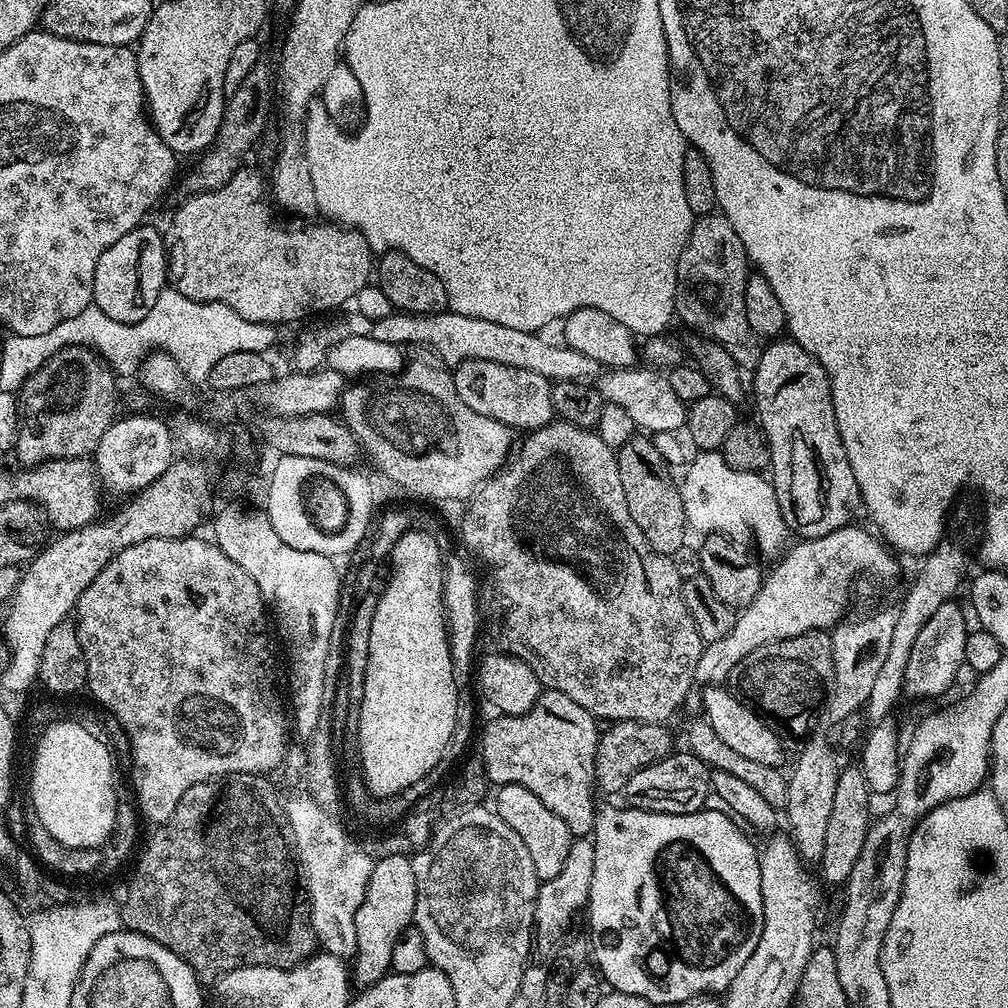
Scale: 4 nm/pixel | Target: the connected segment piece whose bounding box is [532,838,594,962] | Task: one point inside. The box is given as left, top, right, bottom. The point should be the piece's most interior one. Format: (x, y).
(559, 899)

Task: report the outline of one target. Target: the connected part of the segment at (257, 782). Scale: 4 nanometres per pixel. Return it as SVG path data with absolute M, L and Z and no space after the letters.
M234 772L226 776L218 776L214 780L203 780L186 794L178 802L174 814L162 825L155 829L156 832L144 844L144 849L139 849L140 861L132 872L132 881L124 892L124 904L119 905L121 922L123 927L130 932L137 932L146 938L154 938L162 946L174 950L183 958L190 967L195 970L196 975L204 982L215 982L228 972L239 968L294 968L297 964L303 964L309 956L317 951L316 935L312 929L312 909L310 901L302 891L302 880L298 875L298 860L294 855L293 845L289 837L280 833L281 826L285 823L285 805L276 797L276 792L268 788L263 775L250 772Z

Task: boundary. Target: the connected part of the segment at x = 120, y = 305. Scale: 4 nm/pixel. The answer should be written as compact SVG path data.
M141 226L130 230L130 234L122 234L102 258L98 258L98 266L94 270L94 290L92 303L102 310L114 322L137 324L154 310L154 302L158 302L158 294L169 283L168 252L164 244L164 233L160 228Z

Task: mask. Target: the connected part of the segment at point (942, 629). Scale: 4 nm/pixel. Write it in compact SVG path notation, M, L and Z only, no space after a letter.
M955 599L946 601L927 619L914 641L914 646L911 647L910 658L907 659L903 695L908 698L942 695L955 682L960 668L965 667L967 637L961 605Z

